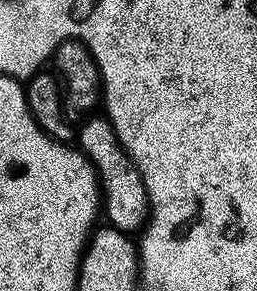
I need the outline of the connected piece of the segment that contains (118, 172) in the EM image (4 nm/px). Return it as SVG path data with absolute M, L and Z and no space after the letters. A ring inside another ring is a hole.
M98 115L89 118L86 122L88 123L80 133L78 145L98 173L102 209L104 215L108 217L107 222L120 232L129 235L137 234L145 228L149 219L149 199L142 174L131 161L130 155L123 150L109 118Z

